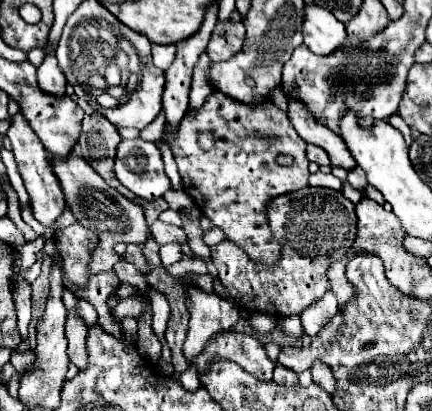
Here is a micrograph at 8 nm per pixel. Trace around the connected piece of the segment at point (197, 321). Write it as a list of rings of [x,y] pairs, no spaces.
[[[184,278],[182,284],[190,296],[190,328],[182,348],[184,358],[190,362],[190,358],[194,358],[194,354],[204,348],[204,342],[212,334],[220,330],[230,330],[238,322],[240,310],[224,296],[206,294],[198,288],[186,286]]]

